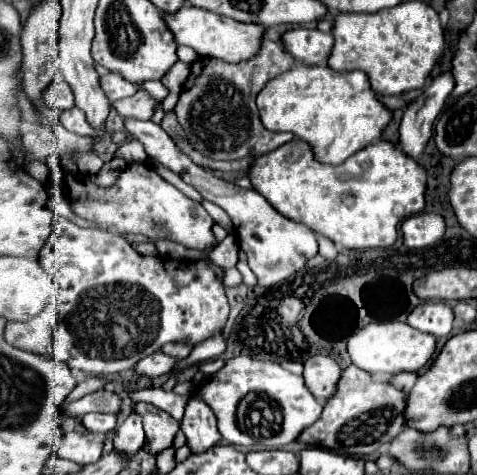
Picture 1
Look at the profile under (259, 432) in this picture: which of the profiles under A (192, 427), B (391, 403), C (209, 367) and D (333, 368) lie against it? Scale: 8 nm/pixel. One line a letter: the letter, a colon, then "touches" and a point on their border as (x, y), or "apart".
A: touches (212, 411)
B: touches (311, 423)
C: touches (218, 370)
D: touches (310, 391)

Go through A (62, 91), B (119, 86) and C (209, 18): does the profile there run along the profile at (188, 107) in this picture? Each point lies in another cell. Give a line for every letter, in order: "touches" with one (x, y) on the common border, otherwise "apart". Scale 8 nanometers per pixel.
A: apart
B: apart
C: touches (233, 62)

